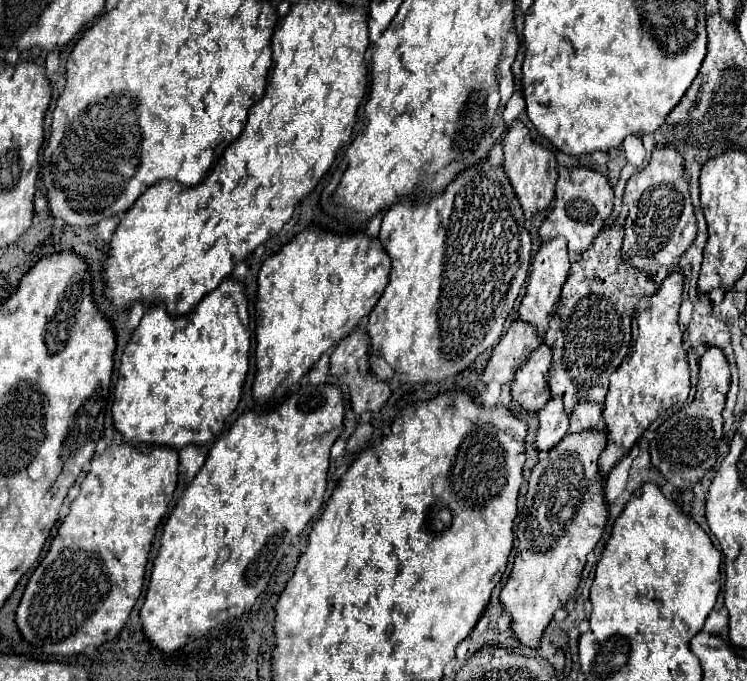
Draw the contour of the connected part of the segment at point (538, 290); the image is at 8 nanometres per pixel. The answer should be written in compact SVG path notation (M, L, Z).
M555 237L551 241L545 241L537 255L533 257L533 263L531 263L531 275L529 275L529 281L527 281L527 289L525 289L525 297L521 301L521 307L519 307L519 315L523 321L531 323L537 327L539 335L545 333L555 309L557 309L557 303L559 303L559 293L561 293L561 287L567 279L567 273L569 273L569 251L567 251L567 241L563 237Z

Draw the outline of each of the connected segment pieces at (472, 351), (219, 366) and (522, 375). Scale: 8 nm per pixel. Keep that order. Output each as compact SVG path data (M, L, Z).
M489 159L479 161L479 165L459 173L459 177L455 177L439 197L431 197L427 205L403 205L403 201L395 201L383 217L379 239L393 259L393 267L391 281L367 321L373 377L399 377L399 381L413 385L443 381L467 369L477 355L499 341L503 323L527 279L531 259L531 235L525 229L521 205L501 165L493 167Z
M229 277L219 289L207 293L187 317L167 317L163 305L147 309L121 357L113 403L115 429L123 433L123 441L169 445L173 449L181 449L189 443L203 445L213 441L241 399L241 389L249 371L249 351L249 305L243 283L235 277Z
M547 345L537 347L529 361L521 365L513 379L513 397L527 411L539 411L551 399L547 389L547 371L551 365L551 349Z

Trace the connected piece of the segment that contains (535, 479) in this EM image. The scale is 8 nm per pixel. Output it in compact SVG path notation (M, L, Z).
M599 429L597 433L567 433L561 439L561 443L555 445L555 449L547 451L547 457L543 457L531 471L525 503L517 517L513 571L501 589L501 605L505 607L505 611L511 613L513 617L511 627L519 641L527 647L539 645L539 637L553 619L555 611L573 597L581 579L581 571L587 563L587 555L595 549L605 529L609 509L603 495L605 479L599 477L597 463L599 453L605 449L605 445L607 445L605 429Z

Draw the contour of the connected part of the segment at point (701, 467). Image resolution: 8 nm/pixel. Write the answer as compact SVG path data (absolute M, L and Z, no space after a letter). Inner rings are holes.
M709 347L701 355L699 383L697 383L697 393L695 393L693 403L673 413L669 419L665 419L649 445L653 467L659 469L663 477L677 491L693 489L693 485L699 483L701 477L717 461L717 449L723 439L721 411L725 407L729 383L731 383L731 373L729 373L729 363L727 363L725 353L719 347Z

